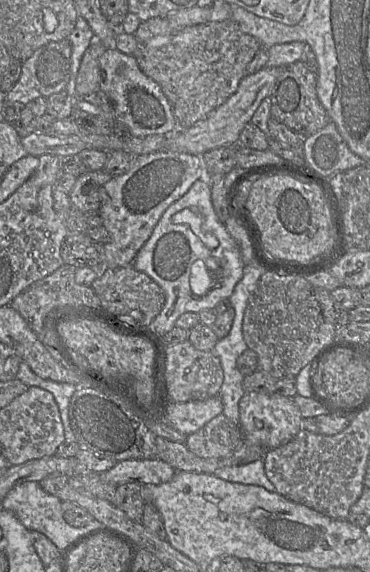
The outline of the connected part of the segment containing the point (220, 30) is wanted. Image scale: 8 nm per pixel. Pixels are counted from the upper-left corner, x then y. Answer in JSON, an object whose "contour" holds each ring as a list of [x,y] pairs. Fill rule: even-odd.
{"contour":[[[232,20],[187,26],[160,48],[139,44],[133,53],[140,70],[157,82],[168,99],[179,129],[207,117],[237,90],[246,69],[262,48]]]}

